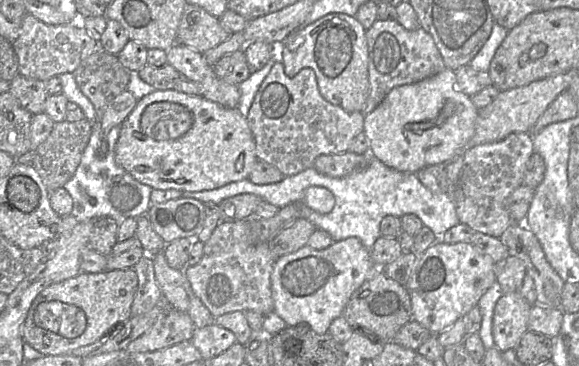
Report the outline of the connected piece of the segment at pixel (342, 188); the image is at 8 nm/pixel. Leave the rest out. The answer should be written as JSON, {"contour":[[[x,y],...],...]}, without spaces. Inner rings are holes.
{"contour":[[[371,154],[365,167],[344,177],[330,177],[314,168],[308,168],[277,183],[257,185],[248,179],[243,179],[212,190],[183,191],[183,197],[180,198],[193,198],[213,207],[224,199],[241,194],[259,196],[280,209],[290,204],[297,204],[301,218],[308,219],[317,229],[328,232],[334,241],[356,237],[367,249],[371,249],[381,237],[380,223],[389,215],[400,218],[403,215],[414,214],[421,219],[424,226],[430,228],[440,238],[447,230],[460,223],[455,204],[447,193],[432,192],[420,182],[415,173],[393,169]],[[311,186],[324,187],[332,192],[335,205],[331,212],[321,214],[303,204],[305,191]]]}

